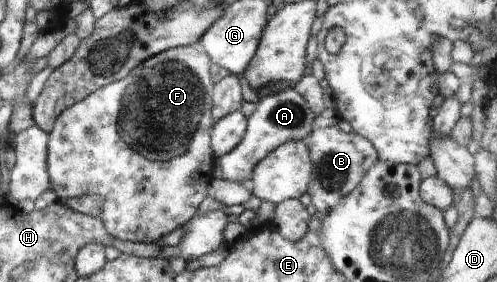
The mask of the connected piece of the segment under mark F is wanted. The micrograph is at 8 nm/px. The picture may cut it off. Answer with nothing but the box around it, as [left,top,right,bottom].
[47,46,217,243]

